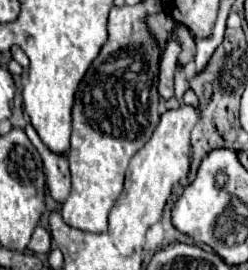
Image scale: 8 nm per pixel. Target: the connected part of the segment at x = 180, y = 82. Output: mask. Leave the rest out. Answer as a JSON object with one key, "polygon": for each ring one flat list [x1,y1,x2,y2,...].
{"polygon":[[177,65,177,71,175,71,175,97,177,97,177,101,183,99,183,93,187,91,187,87,189,87,189,81,185,77,185,69,181,65]]}

